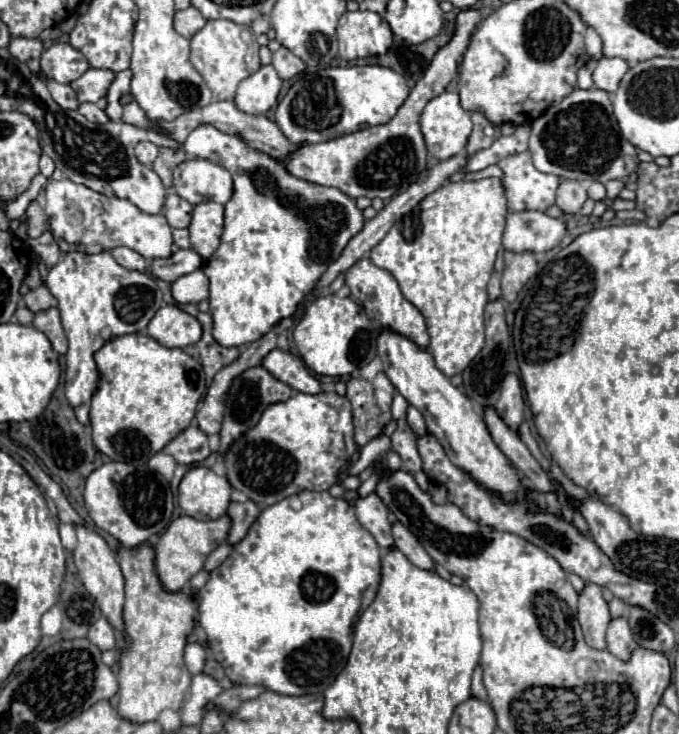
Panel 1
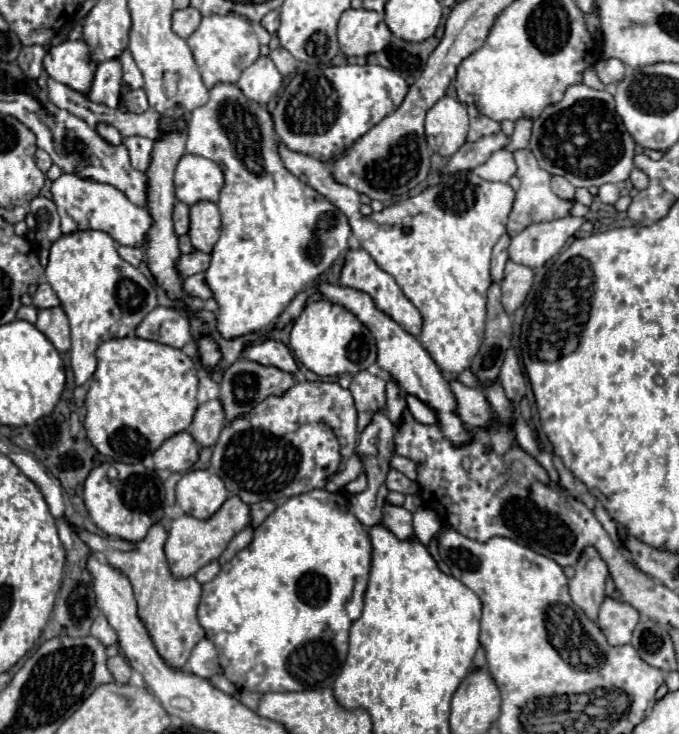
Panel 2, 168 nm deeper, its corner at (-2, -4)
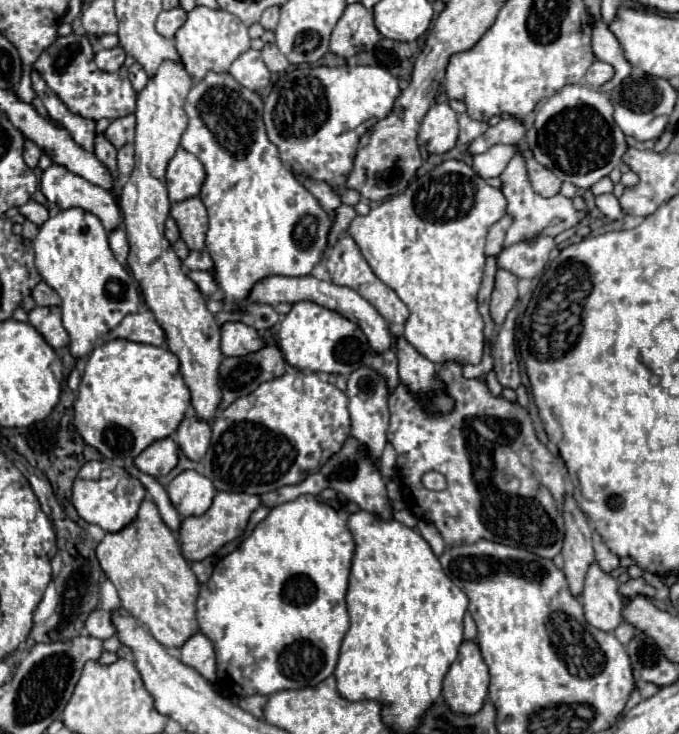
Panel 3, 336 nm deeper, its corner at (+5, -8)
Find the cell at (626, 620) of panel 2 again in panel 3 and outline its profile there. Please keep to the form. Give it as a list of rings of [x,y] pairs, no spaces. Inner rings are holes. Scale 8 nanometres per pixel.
[[[591,563],[585,577],[581,603],[585,609],[585,619],[601,631],[613,631],[623,621],[623,599],[617,587],[617,579],[613,579],[609,573],[603,573],[597,563]]]

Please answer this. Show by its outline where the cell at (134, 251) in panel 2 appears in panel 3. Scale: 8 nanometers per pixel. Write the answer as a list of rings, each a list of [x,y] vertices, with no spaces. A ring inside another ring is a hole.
[[[117,227],[117,229],[109,231],[109,245],[111,245],[111,251],[115,253],[117,261],[119,261],[121,265],[127,265],[129,243],[127,243],[127,237],[125,237],[125,229],[123,229],[123,227]]]

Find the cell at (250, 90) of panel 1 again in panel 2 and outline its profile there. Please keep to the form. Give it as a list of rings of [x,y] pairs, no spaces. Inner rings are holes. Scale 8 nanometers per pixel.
[[[260,57],[256,63],[244,69],[242,77],[238,79],[238,87],[250,101],[268,105],[282,87],[282,75],[270,57]]]

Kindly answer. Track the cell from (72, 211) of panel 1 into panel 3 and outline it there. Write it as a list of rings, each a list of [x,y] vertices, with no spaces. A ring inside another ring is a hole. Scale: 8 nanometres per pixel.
[[[53,163],[51,167],[47,167],[47,169],[43,171],[43,175],[41,175],[41,191],[43,191],[43,195],[47,197],[49,203],[59,205],[61,209],[81,207],[81,209],[85,209],[85,211],[91,211],[93,215],[97,215],[97,217],[101,219],[101,223],[103,223],[103,227],[105,227],[107,231],[111,231],[111,229],[115,229],[115,227],[121,225],[121,209],[119,209],[117,201],[113,199],[113,195],[111,195],[109,191],[101,189],[99,185],[93,185],[93,183],[89,183],[87,179],[83,179],[83,177],[79,177],[79,175],[75,175],[75,173],[71,173],[71,171],[65,169],[63,165]]]

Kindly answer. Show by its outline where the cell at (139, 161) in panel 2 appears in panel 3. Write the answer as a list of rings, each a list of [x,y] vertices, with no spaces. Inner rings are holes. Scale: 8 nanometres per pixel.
[[[125,145],[117,153],[117,165],[121,177],[129,177],[133,171],[133,145]]]

